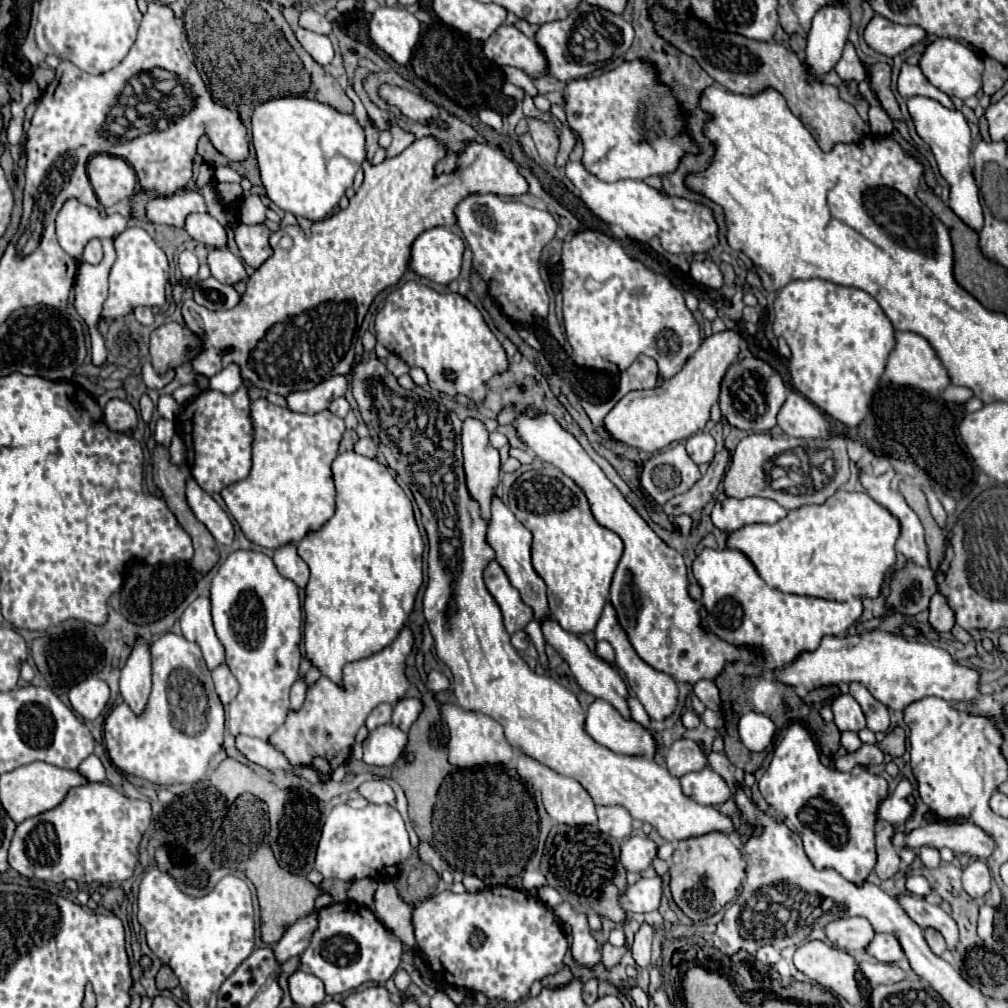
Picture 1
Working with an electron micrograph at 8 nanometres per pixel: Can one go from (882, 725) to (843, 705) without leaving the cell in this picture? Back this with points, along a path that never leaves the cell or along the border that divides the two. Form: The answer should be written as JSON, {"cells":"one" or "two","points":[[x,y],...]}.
{"cells":"two","points":[[849,694],[852,695],[856,699],[856,702],[858,702],[858,704],[862,707],[862,712],[864,713],[864,716],[867,720],[867,727]]}

